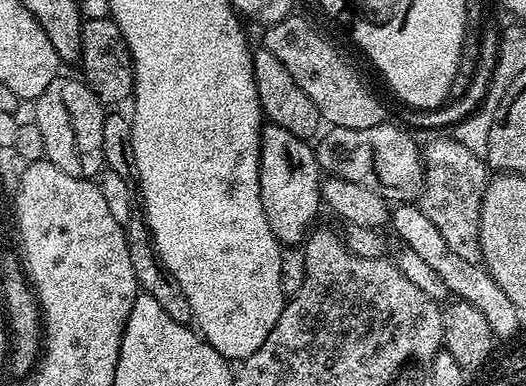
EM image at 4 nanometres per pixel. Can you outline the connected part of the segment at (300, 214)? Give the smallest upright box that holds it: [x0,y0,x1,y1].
[258,123,323,245]

